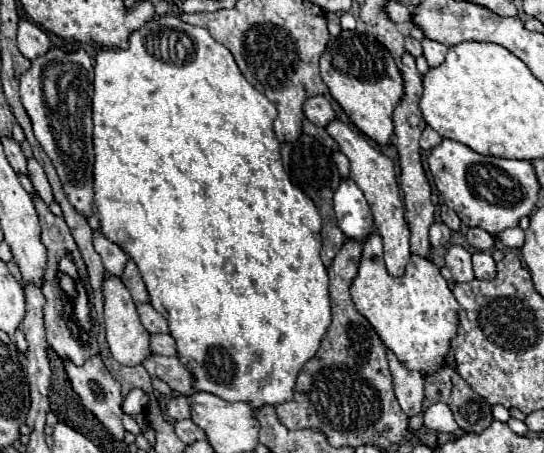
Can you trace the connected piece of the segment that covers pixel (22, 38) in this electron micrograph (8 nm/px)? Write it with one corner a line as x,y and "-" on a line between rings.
21,19
19,31
17,31
17,45
19,45
19,51
27,59
33,59
33,57
37,57
37,53
45,53
45,49
49,49
51,41
39,25
31,23
29,19

